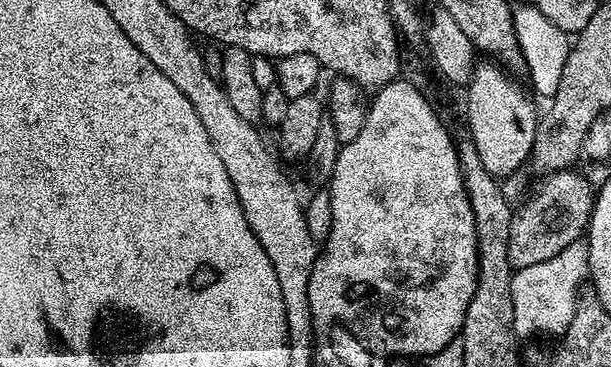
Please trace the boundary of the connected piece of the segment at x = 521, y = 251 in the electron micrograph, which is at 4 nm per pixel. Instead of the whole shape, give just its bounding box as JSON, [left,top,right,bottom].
[509,169,595,271]

